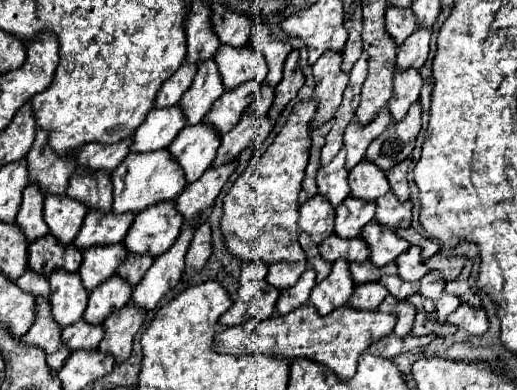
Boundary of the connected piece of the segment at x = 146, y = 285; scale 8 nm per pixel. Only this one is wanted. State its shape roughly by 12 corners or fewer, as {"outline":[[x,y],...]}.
{"outline":[[196,223],[182,225],[174,247],[158,255],[132,301],[146,311],[180,281]]}

